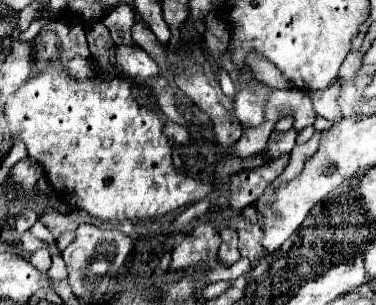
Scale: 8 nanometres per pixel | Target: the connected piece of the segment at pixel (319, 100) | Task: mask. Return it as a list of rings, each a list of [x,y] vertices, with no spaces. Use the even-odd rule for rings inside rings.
[[[336,80],[326,89],[309,93],[316,115],[333,123],[338,123],[342,117],[342,112],[336,102],[340,87],[340,82]]]

